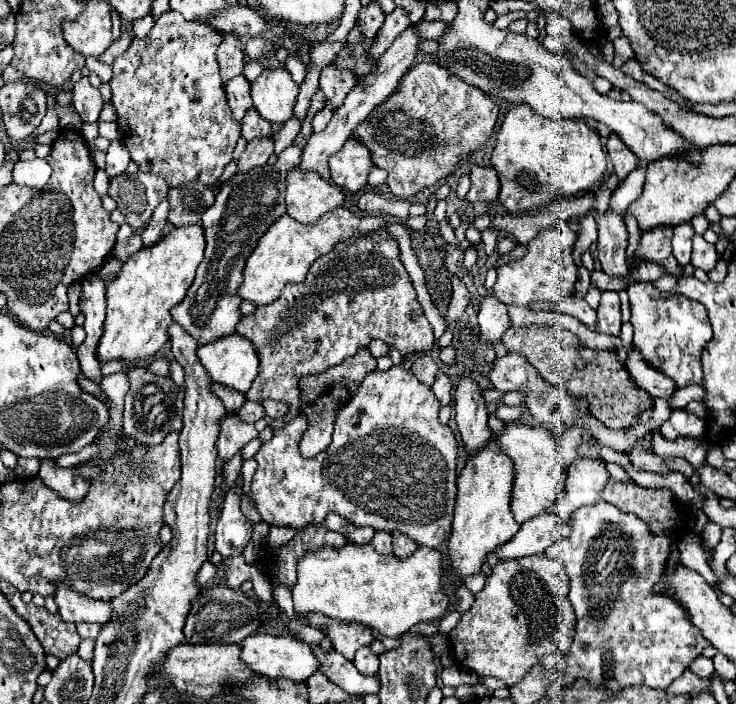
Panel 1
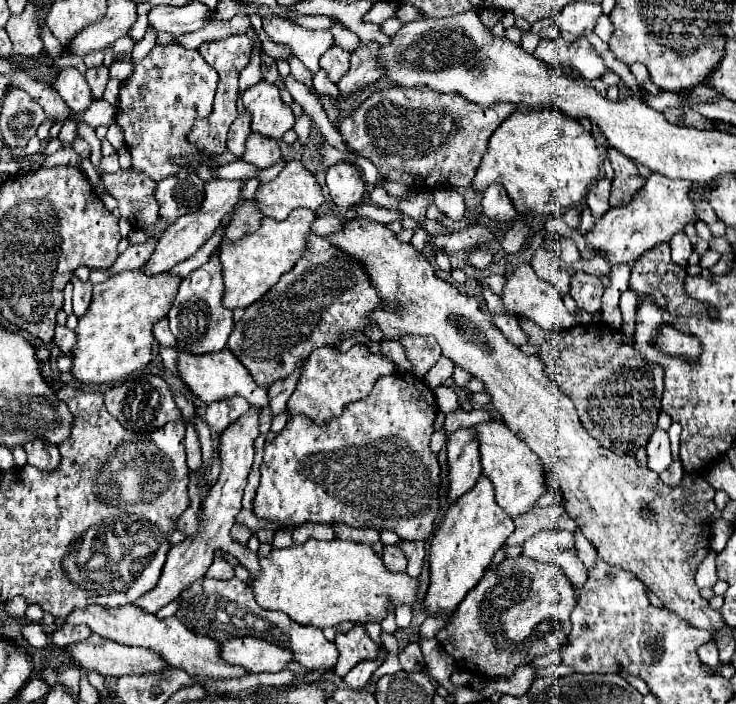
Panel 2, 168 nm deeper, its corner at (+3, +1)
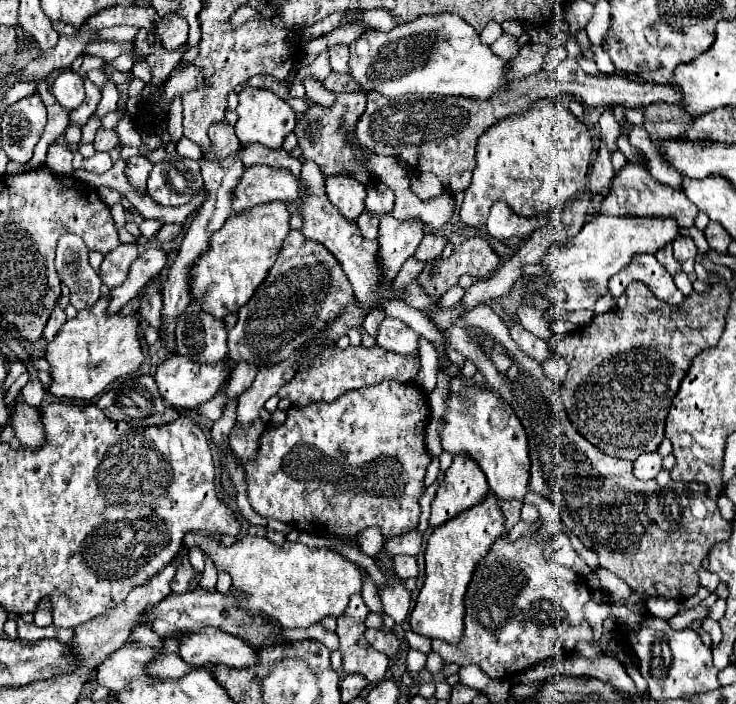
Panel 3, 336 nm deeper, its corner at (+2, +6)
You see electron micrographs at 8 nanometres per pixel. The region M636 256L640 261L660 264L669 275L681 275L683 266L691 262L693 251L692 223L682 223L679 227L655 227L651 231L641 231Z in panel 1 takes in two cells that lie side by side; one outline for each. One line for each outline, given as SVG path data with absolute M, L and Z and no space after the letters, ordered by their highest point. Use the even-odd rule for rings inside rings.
M682 223L679 227L673 227L673 255L681 266L686 266L691 262L693 251L693 236L695 236L692 223Z
M661 226L651 231L641 231L636 256L640 261L653 261L660 264L669 275L681 275L682 266L673 255L673 227Z

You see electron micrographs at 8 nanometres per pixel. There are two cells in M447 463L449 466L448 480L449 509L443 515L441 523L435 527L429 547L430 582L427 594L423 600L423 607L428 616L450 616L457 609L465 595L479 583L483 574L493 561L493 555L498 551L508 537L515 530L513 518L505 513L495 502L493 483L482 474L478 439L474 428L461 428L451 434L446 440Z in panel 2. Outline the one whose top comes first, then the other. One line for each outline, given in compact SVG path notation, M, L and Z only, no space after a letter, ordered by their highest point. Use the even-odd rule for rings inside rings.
M461 428L446 440L449 466L449 503L456 503L471 491L482 474L478 439L474 428Z
M481 474L477 484L471 488L471 491L452 503L446 513L443 515L441 523L435 527L432 534L431 546L429 547L429 571L430 582L427 594L423 600L423 607L428 616L439 617L439 615L450 616L457 609L465 595L479 583L483 574L493 561L493 555L498 551L508 537L515 530L513 518L505 513L495 502L493 483L485 475Z

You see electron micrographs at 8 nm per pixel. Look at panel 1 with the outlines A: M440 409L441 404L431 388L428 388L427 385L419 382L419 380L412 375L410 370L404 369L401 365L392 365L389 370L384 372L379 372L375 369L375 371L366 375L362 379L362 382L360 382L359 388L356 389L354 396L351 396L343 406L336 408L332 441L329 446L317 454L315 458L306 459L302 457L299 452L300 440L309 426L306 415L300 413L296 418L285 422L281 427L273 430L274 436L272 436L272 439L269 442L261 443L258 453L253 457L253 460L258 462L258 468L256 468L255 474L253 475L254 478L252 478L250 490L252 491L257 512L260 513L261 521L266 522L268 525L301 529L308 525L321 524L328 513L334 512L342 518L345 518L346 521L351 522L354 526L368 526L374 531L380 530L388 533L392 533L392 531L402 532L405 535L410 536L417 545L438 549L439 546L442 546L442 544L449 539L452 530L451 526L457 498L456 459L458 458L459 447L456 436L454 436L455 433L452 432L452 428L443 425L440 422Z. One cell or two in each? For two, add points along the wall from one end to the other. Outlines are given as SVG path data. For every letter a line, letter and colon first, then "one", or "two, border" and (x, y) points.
A: one

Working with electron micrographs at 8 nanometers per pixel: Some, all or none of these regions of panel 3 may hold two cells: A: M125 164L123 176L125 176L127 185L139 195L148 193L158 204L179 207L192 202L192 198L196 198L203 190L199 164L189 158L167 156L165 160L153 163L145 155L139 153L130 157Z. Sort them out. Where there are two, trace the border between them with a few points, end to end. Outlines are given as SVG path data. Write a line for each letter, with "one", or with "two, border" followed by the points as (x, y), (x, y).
A: two, border (153, 163), (147, 177), (146, 192)

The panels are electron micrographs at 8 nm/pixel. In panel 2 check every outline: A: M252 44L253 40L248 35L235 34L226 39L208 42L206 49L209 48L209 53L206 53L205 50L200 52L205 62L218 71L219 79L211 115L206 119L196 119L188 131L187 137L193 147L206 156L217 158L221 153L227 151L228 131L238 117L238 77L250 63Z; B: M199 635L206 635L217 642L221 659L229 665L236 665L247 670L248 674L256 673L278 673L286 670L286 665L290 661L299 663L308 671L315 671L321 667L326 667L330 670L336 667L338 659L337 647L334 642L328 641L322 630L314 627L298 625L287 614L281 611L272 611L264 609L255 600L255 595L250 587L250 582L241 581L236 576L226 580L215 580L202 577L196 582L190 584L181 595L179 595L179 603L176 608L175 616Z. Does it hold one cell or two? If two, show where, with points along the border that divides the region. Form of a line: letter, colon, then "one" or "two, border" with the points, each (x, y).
A: one
B: two, border (218, 643), (229, 638), (254, 636), (286, 648), (293, 659)

